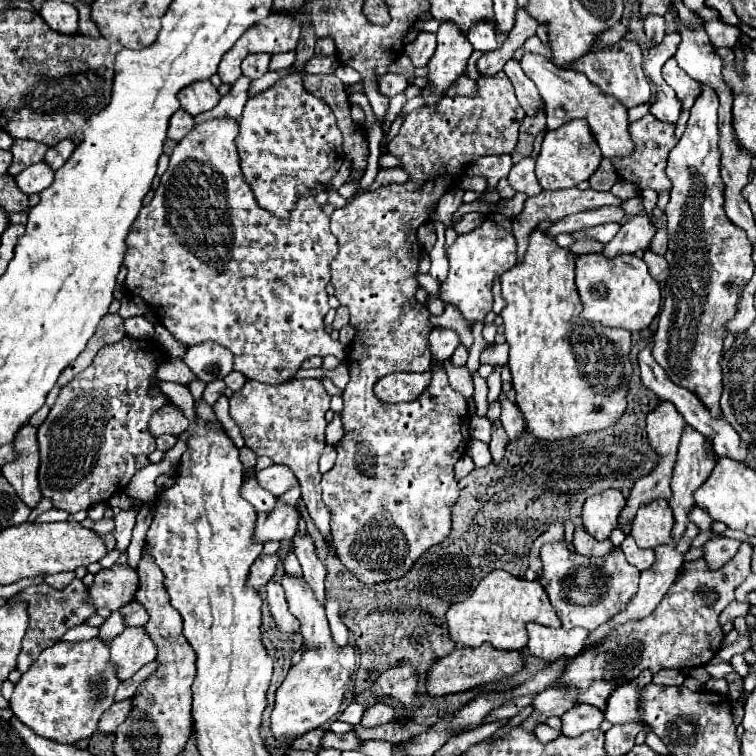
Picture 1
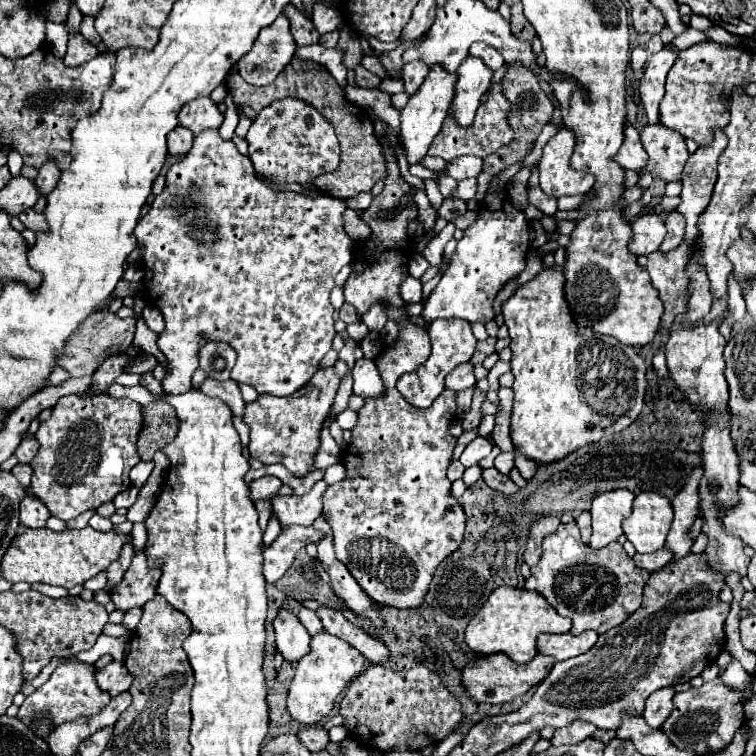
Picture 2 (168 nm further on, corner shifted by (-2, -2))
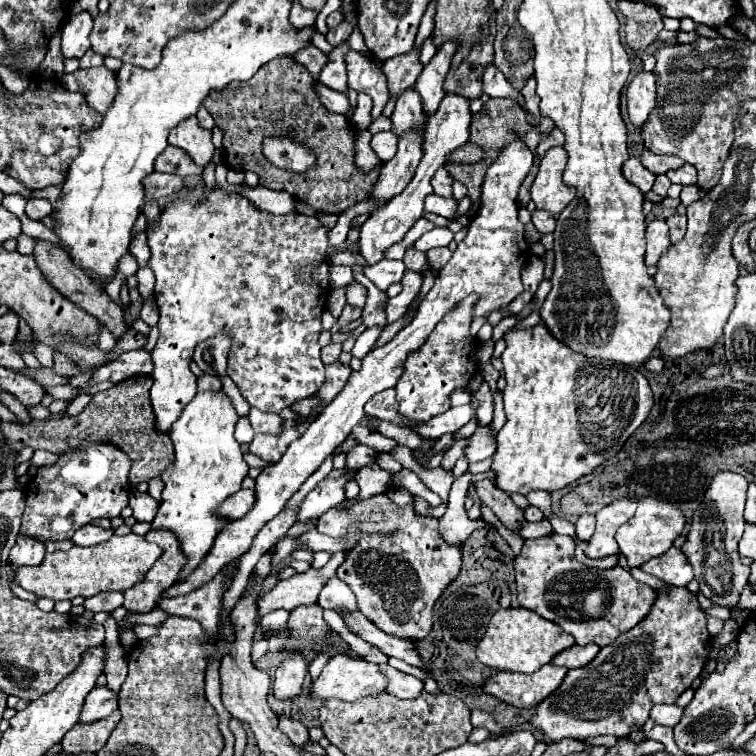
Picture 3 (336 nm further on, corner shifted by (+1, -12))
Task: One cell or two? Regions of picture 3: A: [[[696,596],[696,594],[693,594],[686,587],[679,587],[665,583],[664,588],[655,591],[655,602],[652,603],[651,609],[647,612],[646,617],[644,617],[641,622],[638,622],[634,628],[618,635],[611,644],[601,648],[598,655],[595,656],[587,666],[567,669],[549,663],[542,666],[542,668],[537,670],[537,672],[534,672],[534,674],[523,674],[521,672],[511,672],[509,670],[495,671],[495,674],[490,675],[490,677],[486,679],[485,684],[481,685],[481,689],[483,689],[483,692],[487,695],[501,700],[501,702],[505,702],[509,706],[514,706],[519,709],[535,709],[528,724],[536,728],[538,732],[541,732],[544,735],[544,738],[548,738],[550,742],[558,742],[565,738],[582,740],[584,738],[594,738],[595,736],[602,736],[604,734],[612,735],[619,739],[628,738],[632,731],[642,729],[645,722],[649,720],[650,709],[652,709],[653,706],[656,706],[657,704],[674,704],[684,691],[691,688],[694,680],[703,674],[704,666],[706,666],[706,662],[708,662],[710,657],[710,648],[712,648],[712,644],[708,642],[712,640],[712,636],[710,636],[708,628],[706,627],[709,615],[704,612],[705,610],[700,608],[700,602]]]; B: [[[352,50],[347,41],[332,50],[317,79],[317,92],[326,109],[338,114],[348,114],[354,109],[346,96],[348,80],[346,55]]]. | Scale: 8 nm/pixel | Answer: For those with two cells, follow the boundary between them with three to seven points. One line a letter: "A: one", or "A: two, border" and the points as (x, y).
A: two, border (568, 669), (560, 683), (535, 708)
B: two, border (317, 83), (319, 82), (345, 93)

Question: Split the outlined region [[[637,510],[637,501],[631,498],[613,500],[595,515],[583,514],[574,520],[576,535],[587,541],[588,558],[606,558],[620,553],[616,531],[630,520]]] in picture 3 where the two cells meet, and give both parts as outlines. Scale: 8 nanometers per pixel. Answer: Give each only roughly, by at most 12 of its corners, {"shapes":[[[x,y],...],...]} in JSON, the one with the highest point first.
{"shapes":[[[631,498],[613,500],[596,512],[587,541],[588,558],[620,553],[616,531],[637,510]],[[583,514],[574,520],[576,535],[590,541],[595,532],[595,515]]]}

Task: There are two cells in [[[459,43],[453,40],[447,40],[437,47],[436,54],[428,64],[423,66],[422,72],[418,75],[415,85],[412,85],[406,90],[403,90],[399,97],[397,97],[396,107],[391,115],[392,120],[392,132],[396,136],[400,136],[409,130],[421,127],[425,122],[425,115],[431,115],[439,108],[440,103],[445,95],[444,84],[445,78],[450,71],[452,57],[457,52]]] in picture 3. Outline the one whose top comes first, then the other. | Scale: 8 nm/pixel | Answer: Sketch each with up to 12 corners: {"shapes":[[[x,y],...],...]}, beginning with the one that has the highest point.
{"shapes":[[[447,40],[416,79],[423,113],[445,95],[445,78],[459,43]],[[415,85],[397,97],[391,131],[398,137],[426,120]]]}

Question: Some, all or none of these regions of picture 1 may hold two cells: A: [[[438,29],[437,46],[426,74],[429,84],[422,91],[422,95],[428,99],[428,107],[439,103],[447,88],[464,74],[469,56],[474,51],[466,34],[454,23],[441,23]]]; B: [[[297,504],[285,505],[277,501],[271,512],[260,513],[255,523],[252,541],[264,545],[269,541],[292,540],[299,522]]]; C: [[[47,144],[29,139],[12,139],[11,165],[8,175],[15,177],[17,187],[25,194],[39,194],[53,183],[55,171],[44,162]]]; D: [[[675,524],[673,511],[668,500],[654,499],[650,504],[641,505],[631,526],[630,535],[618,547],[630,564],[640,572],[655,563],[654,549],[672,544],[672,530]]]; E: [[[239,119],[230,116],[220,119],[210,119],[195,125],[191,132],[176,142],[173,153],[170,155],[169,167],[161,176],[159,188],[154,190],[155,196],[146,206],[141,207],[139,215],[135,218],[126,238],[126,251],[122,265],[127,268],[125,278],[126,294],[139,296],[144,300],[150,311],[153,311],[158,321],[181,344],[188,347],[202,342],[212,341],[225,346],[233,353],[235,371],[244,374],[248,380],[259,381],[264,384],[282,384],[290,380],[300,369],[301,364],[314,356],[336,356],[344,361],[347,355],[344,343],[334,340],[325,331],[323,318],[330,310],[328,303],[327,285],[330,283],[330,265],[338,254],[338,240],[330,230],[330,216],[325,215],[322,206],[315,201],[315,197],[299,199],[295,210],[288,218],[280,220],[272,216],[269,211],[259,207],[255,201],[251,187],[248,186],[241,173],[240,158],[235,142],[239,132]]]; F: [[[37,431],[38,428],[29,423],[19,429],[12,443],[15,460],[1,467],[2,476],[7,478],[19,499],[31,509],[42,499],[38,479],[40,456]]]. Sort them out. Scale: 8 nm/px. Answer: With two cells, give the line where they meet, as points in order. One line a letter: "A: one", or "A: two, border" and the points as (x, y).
A: one
B: one
C: two, border (43, 161), (32, 163), (13, 176)
D: two, border (630, 534), (641, 548), (653, 549)
E: one
F: one

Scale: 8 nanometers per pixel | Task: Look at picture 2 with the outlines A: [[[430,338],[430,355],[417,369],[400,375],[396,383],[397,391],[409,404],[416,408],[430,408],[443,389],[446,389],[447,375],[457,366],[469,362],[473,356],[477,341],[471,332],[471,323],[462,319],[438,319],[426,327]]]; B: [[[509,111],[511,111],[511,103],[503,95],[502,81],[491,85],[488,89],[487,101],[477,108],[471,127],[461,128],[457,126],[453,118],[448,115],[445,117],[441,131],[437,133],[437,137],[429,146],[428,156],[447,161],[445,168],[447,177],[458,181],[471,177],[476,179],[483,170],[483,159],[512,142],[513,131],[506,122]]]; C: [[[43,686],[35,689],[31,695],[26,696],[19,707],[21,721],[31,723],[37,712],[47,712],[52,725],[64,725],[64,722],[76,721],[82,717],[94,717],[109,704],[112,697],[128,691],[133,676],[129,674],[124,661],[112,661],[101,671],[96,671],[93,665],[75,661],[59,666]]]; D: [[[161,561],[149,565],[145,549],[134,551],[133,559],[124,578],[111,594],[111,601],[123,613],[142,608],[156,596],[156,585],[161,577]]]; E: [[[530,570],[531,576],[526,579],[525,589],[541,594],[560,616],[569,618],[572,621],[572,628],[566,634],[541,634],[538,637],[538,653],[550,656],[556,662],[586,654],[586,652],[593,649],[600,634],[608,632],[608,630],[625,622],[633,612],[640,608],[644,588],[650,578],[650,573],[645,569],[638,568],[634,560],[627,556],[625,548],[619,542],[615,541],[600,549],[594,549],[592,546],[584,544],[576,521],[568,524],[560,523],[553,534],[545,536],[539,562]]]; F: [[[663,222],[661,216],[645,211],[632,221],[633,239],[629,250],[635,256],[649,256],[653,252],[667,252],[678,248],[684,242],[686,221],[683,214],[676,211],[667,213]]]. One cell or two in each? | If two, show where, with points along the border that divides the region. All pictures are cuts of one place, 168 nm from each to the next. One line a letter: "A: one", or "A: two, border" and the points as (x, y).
A: one
B: two, border (482, 159), (476, 155), (461, 154), (447, 161)
C: two, border (96, 671), (95, 683), (111, 697)
D: one
E: two, border (569, 632), (577, 634), (590, 629), (599, 635)
F: two, border (664, 222), (666, 233), (658, 247), (659, 250)

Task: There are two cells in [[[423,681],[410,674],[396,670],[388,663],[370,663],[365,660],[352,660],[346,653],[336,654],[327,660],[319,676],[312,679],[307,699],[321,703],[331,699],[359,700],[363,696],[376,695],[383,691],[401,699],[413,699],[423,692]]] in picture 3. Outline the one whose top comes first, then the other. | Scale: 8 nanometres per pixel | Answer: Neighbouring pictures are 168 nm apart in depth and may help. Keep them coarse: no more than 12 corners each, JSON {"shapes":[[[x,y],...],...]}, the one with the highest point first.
{"shapes":[[[346,653],[327,660],[307,699],[359,700],[387,691],[377,666]],[[377,663],[386,677],[389,694],[413,699],[423,692],[423,681]]]}

